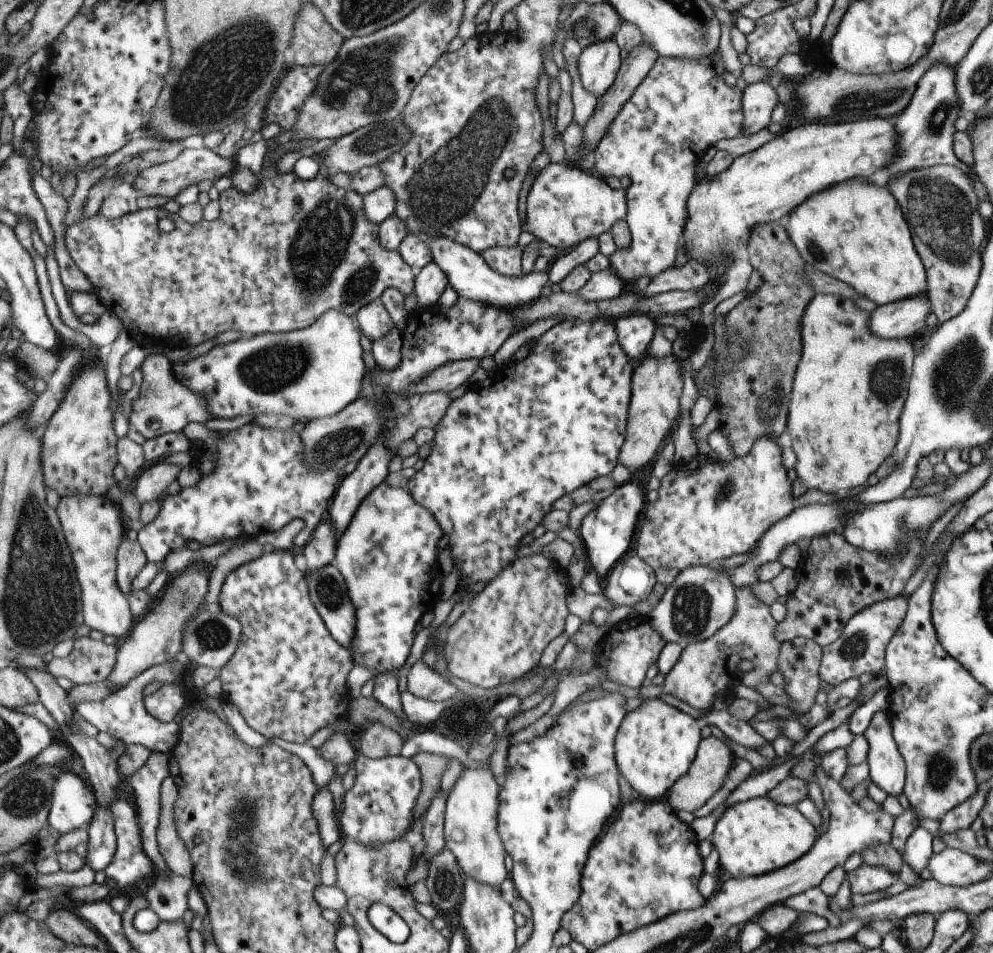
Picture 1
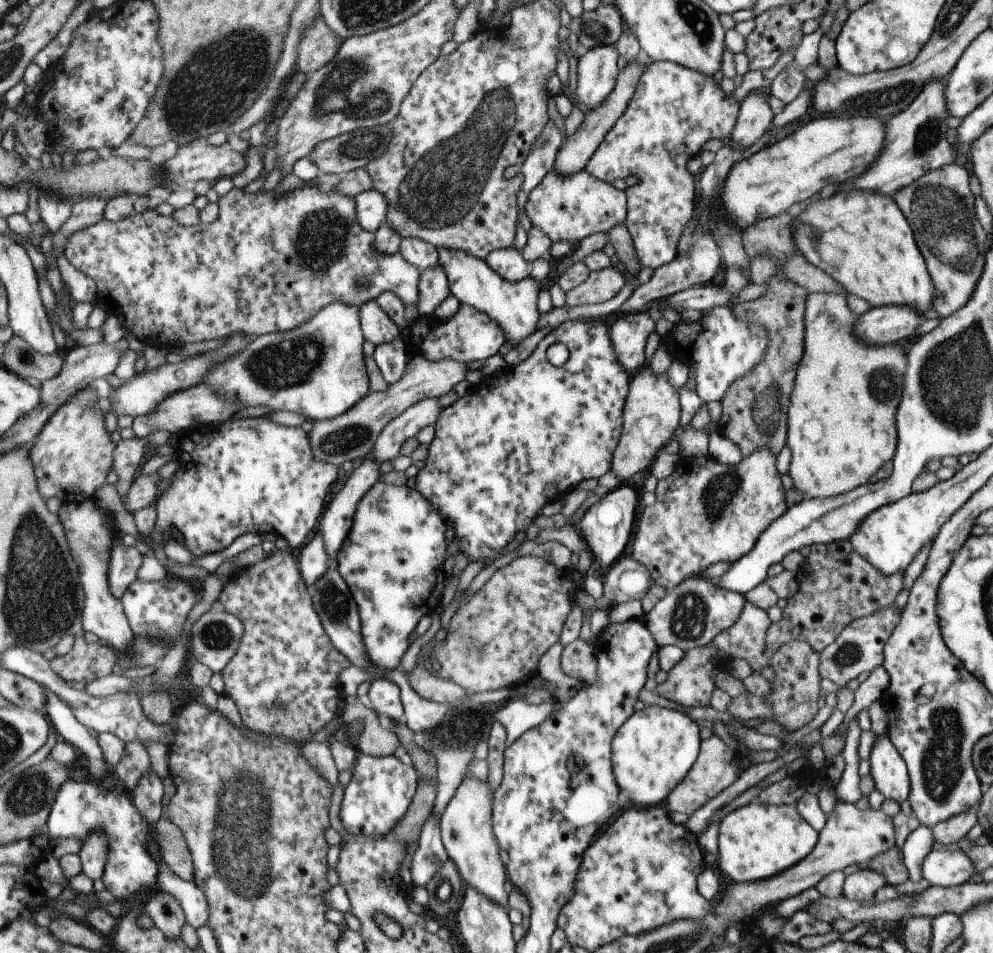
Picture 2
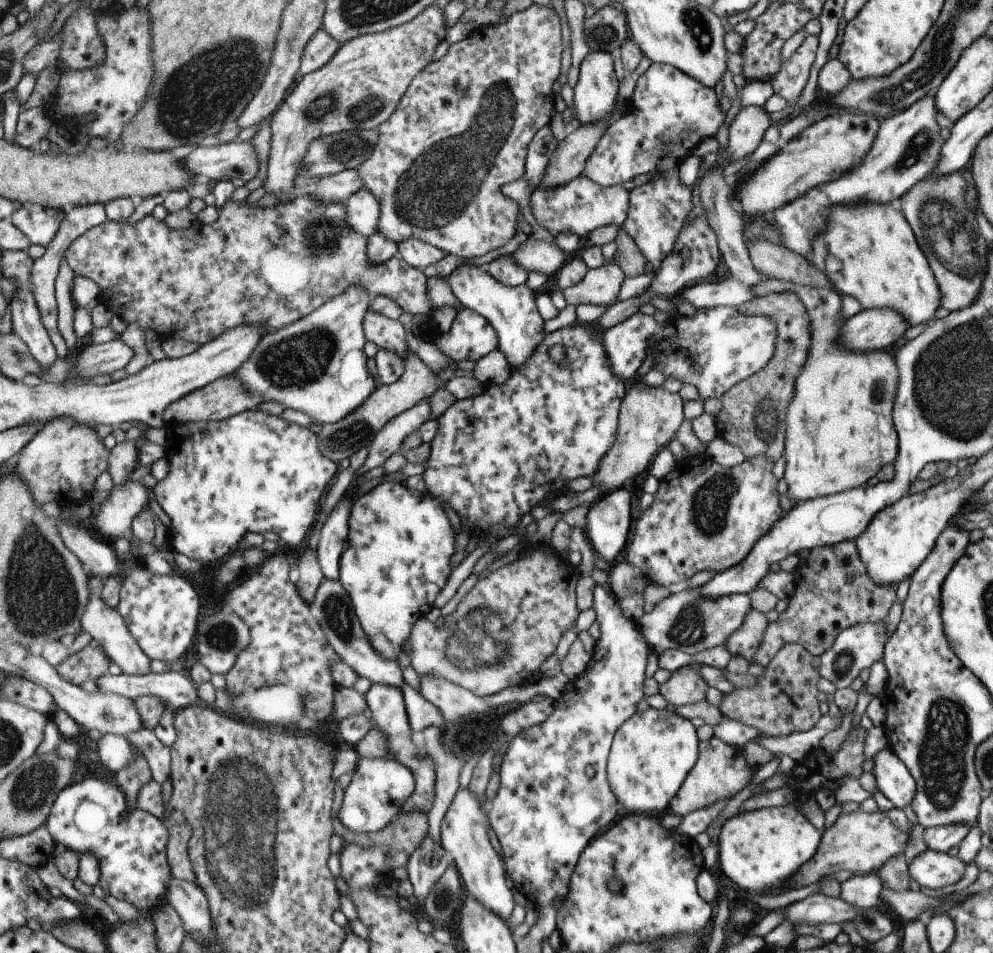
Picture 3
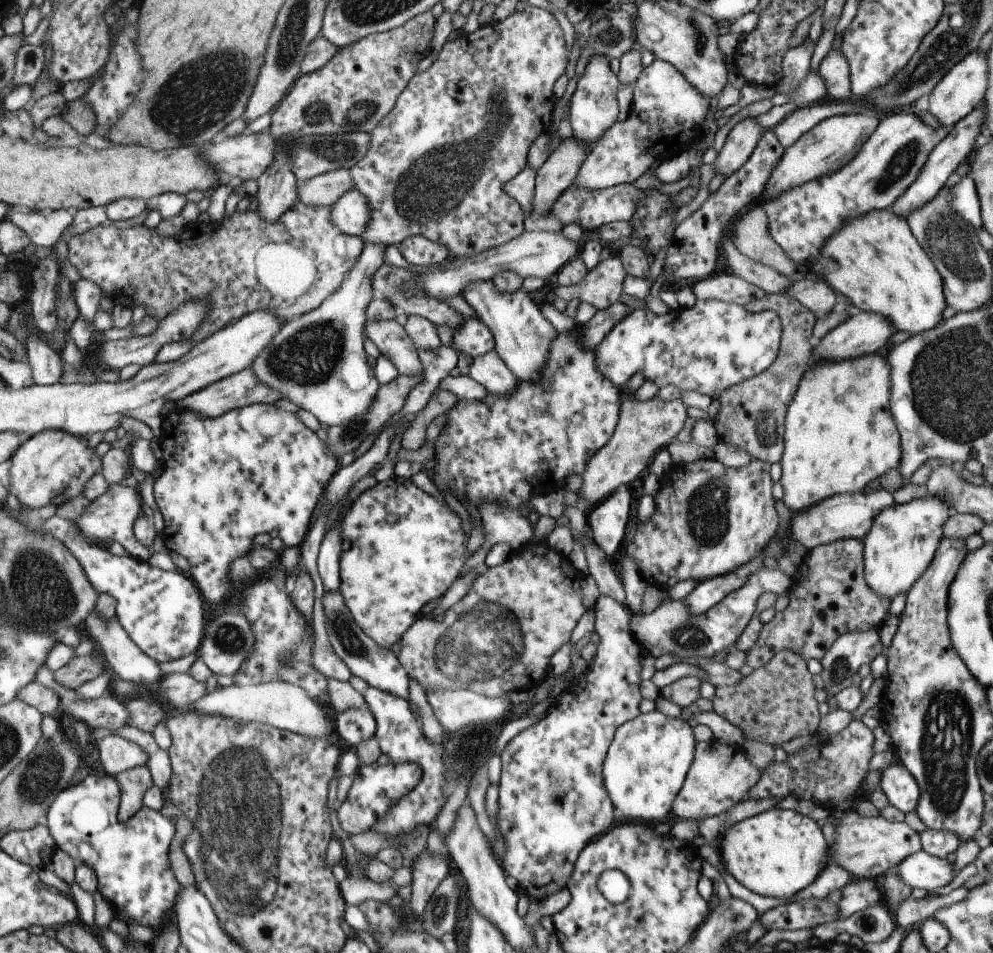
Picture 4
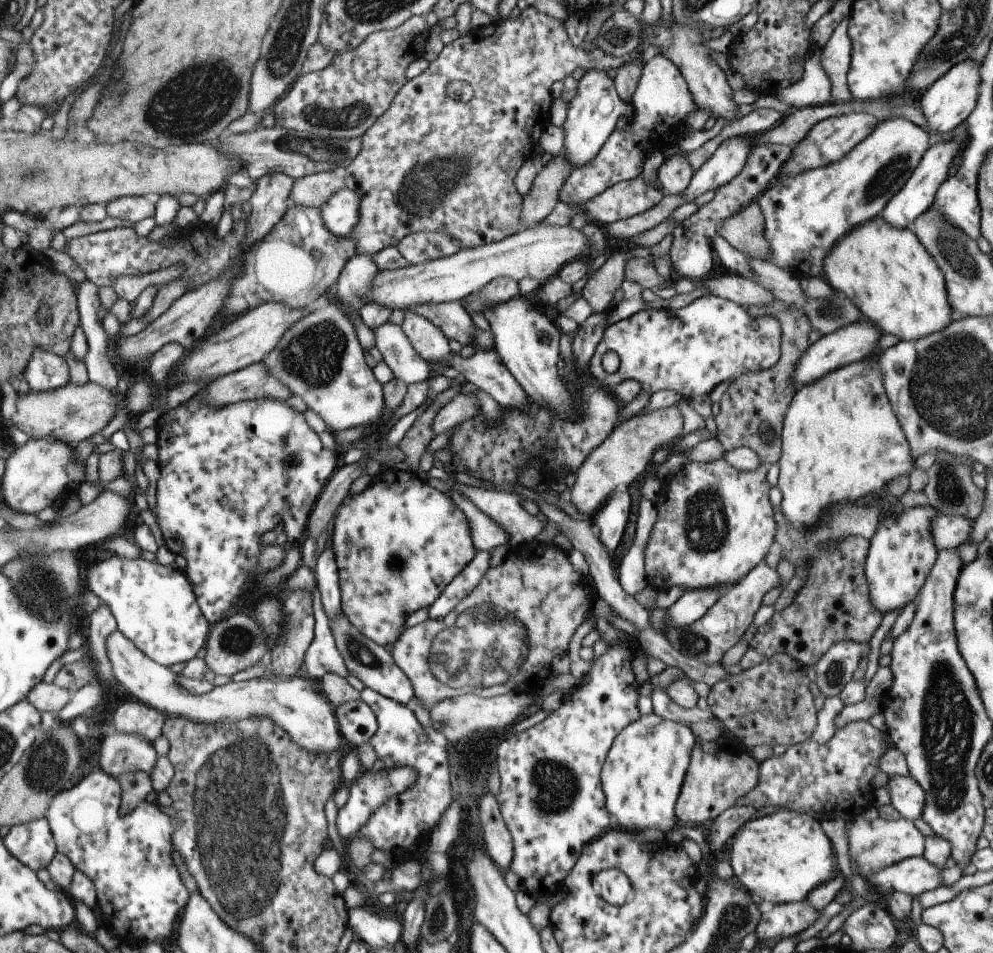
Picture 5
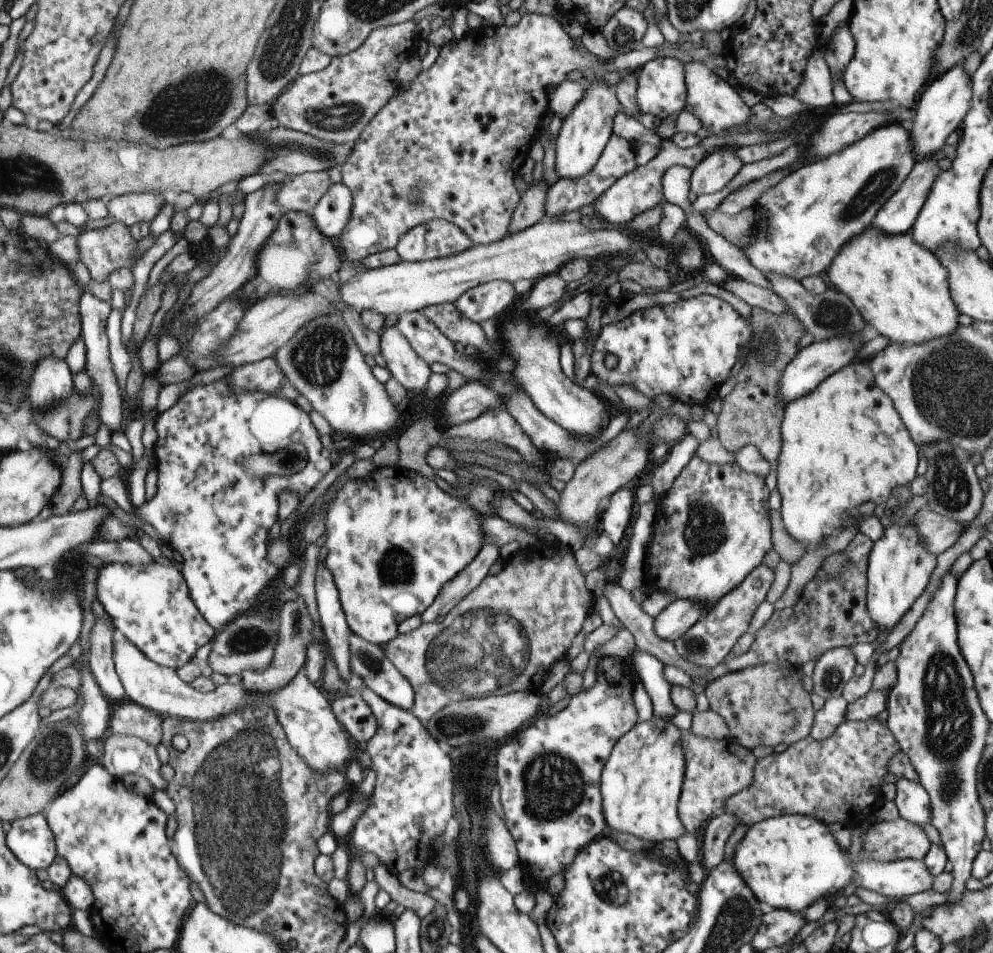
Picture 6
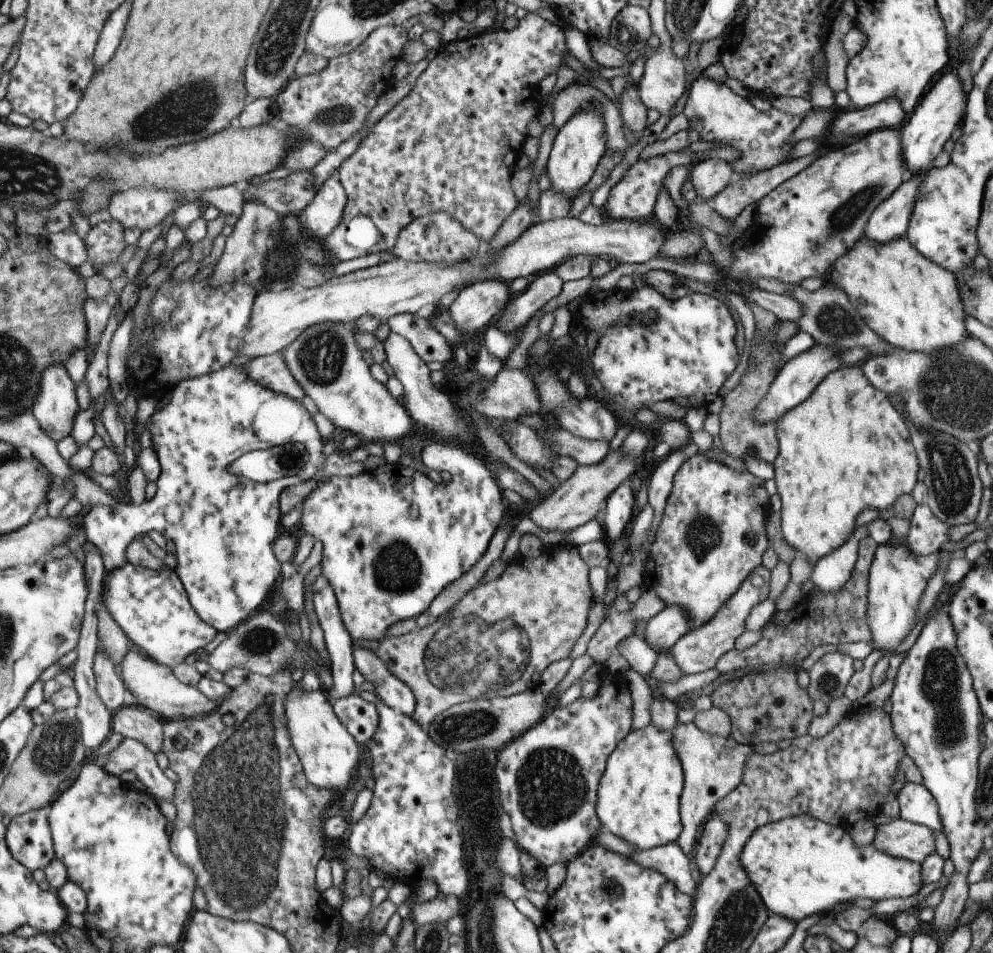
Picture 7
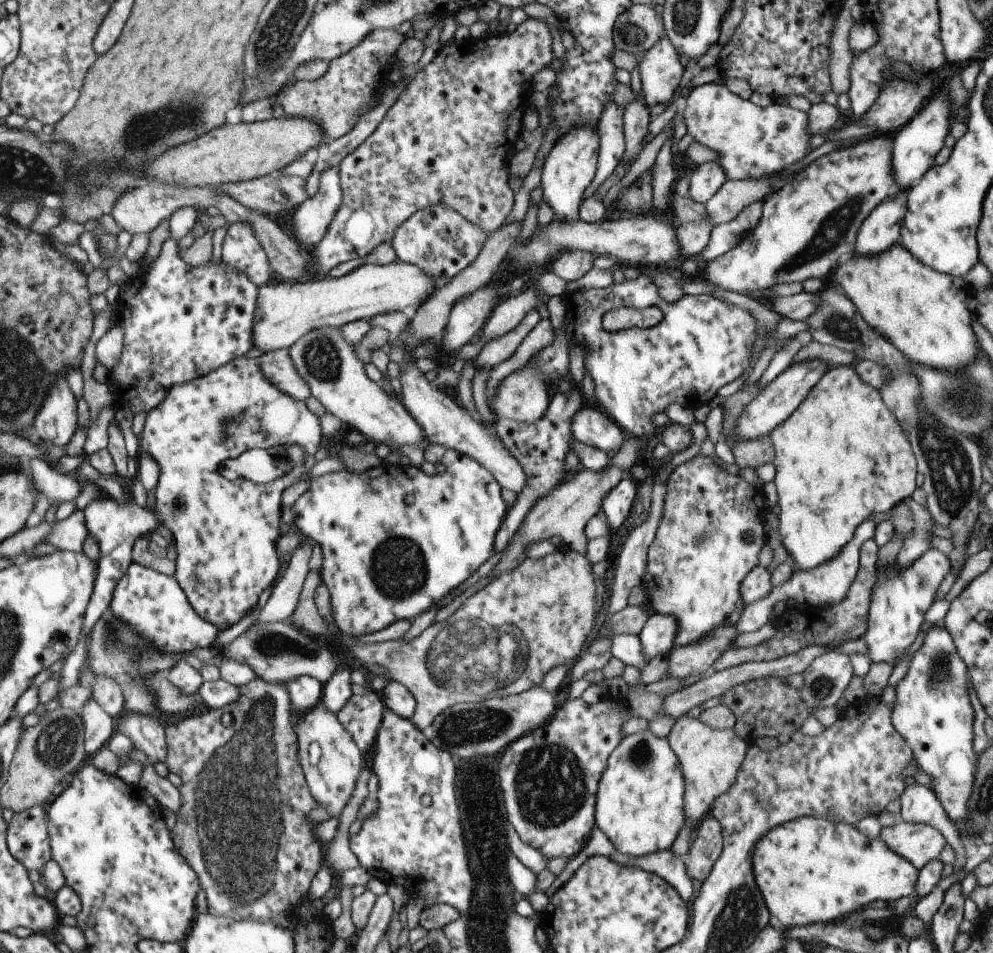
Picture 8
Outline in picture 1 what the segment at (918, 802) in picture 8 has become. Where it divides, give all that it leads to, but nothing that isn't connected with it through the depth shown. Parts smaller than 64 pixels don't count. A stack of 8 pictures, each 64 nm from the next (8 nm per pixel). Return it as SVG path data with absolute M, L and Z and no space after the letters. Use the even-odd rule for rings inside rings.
M875 712L862 735L867 740L864 757L868 764L868 777L885 794L899 796L905 782L905 763L893 742L886 713Z

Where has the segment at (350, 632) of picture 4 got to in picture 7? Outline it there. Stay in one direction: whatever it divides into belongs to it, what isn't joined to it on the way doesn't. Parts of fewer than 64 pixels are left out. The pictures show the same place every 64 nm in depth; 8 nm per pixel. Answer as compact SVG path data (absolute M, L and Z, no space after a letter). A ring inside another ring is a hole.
M353 645L351 654L354 670L357 670L365 681L372 683L373 692L383 704L407 715L414 711L414 696L411 690L387 670L387 666L373 654L373 650Z

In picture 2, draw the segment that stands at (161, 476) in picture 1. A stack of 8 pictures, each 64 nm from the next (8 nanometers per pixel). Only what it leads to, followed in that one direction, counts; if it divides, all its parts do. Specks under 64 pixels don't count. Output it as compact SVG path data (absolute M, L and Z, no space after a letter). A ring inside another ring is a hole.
M157 472L153 474L138 474L132 480L127 490L127 496L123 498L125 512L133 514L139 508L151 505L159 496L157 482L161 481Z

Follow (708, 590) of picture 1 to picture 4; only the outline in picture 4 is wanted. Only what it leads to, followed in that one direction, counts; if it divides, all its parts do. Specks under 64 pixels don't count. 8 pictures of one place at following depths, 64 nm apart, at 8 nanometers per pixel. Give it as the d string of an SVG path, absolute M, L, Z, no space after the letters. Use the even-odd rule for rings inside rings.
M765 567L753 572L746 580L743 588L733 590L703 614L689 614L683 598L666 599L649 613L630 615L629 630L643 653L655 659L665 653L677 654L683 658L711 658L721 650L731 650L733 640L743 632L747 622L755 615L755 600L759 595L763 592L773 592L777 596L785 595L792 584L791 576L783 574L780 570Z

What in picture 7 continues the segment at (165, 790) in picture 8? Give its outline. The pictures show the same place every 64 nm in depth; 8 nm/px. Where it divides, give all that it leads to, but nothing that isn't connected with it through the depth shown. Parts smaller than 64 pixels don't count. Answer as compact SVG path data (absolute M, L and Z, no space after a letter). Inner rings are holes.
M124 738L105 755L104 771L120 777L123 772L133 772L137 781L155 798L173 800L175 785L169 781L155 762L155 754L141 742Z

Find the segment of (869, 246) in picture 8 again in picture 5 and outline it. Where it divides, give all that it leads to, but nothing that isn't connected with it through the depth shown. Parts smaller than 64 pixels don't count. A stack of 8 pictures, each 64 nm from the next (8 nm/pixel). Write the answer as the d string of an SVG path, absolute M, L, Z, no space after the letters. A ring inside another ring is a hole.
M965 120L961 122L956 128L953 139L949 142L933 142L927 147L924 155L921 156L919 164L913 170L911 178L903 184L903 188L885 204L885 208L881 210L879 216L889 224L889 226L897 226L897 228L908 228L911 222L919 216L923 210L926 210L937 192L937 188L941 186L941 182L947 178L949 174L948 169L952 166L953 158L956 154L960 154L963 150L963 144L965 144L965 138L967 138L967 124Z

